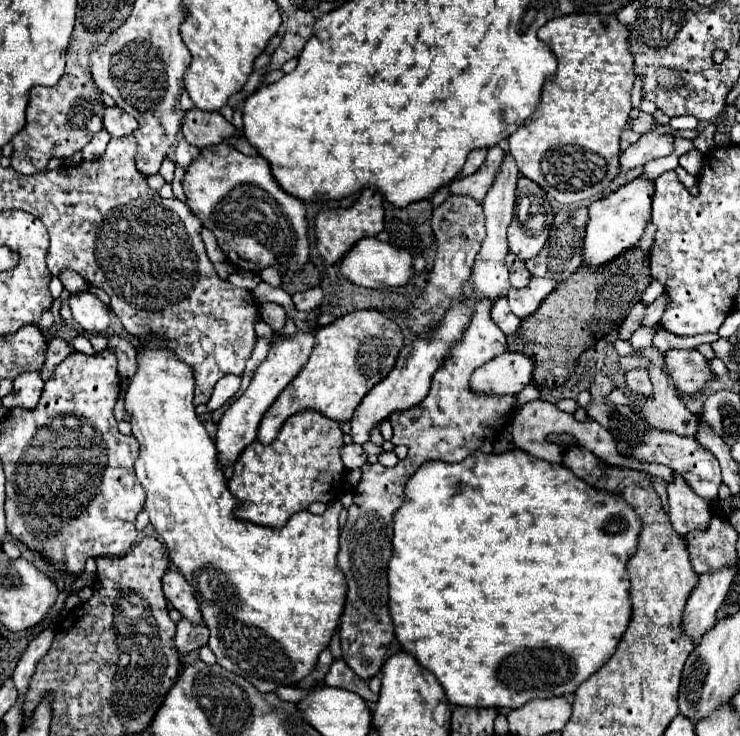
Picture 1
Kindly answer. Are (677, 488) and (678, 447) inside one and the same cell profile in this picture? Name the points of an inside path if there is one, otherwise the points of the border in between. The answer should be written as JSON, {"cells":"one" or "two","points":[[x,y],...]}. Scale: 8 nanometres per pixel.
{"cells":"two","points":[[673,473],[681,474],[682,478],[688,483],[688,486],[700,498],[703,498],[703,501],[713,506]]}

